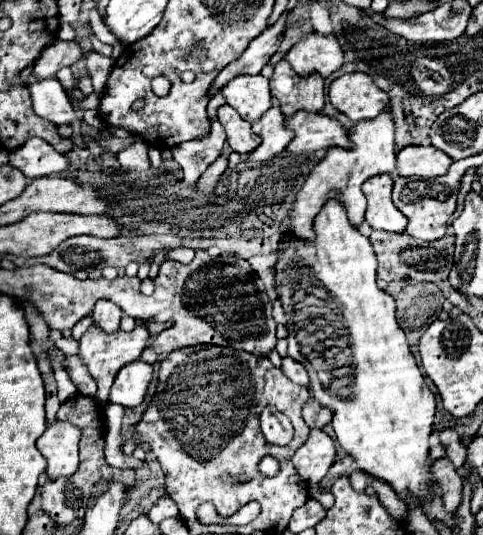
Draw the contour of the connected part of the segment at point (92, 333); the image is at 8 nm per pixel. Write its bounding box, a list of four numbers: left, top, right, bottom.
[79,325,149,405]

